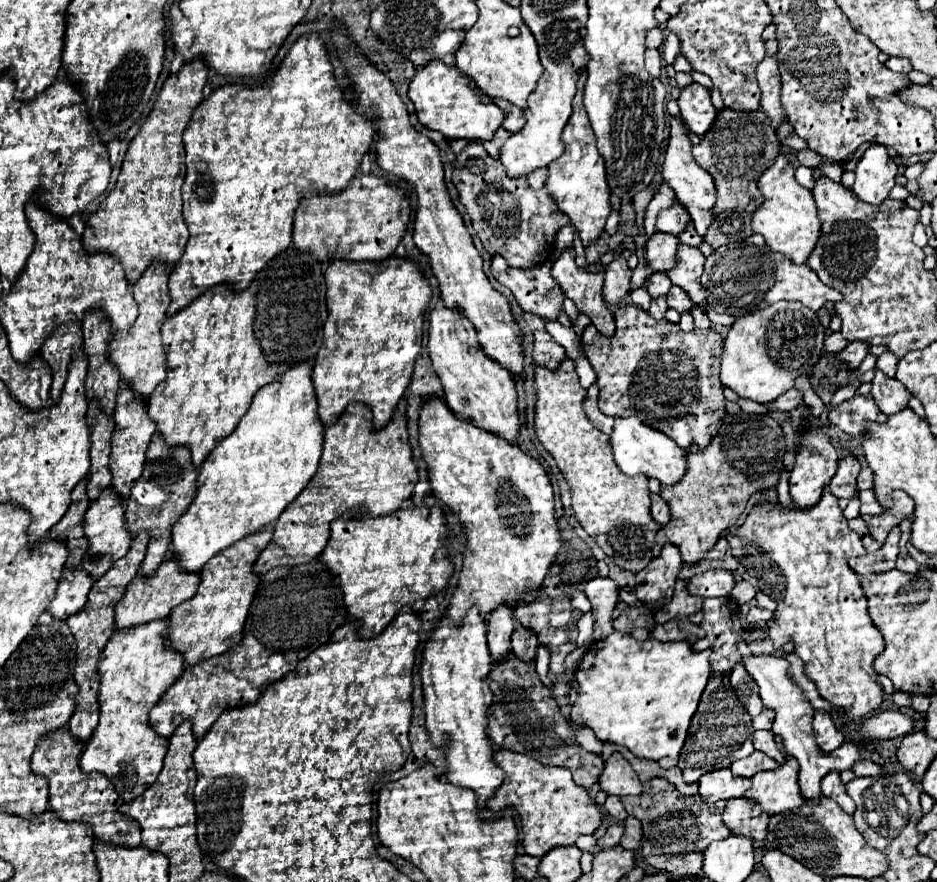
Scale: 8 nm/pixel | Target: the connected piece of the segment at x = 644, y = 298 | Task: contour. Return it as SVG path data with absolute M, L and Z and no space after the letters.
M640 287L640 289L636 289L636 291L632 291L632 293L630 293L630 301L632 301L632 303L634 303L636 307L640 307L640 309L648 311L648 307L650 307L650 301L652 301L652 297L648 295L646 287Z

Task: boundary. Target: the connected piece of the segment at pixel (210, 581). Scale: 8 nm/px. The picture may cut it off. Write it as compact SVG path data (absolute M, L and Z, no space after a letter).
M268 525L260 529L256 535L248 535L248 539L240 539L236 547L228 547L228 551L216 555L212 563L204 565L204 571L200 573L202 583L196 595L172 609L170 641L172 647L184 655L186 665L196 665L202 659L210 659L220 653L226 653L228 647L242 641L242 627L248 615L248 607L260 583L260 577L254 573L252 567L260 551L272 539L272 531L274 525Z

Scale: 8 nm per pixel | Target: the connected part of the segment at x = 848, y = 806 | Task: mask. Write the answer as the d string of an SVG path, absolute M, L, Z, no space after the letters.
M832 771L830 775L826 775L824 779L822 779L822 793L826 795L826 797L830 797L830 799L834 799L846 813L854 813L856 811L856 803L850 799L850 795L846 793L846 787L844 787L844 783L842 783L842 779L840 779L840 773L836 773L836 771Z

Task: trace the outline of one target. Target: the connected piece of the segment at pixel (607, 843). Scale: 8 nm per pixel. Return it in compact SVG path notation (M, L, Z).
M612 825L612 827L606 829L606 835L598 841L598 845L600 845L602 849L608 849L608 847L612 847L612 845L618 845L620 839L622 839L622 833L624 833L624 827L622 827L622 825Z

